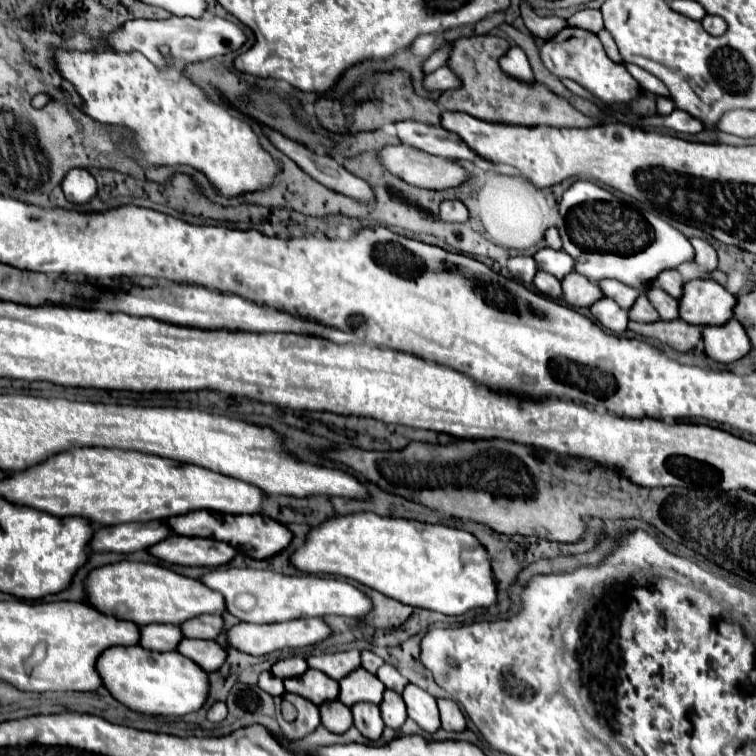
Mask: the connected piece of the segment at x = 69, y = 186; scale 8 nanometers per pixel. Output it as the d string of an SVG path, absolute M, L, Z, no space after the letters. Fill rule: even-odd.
M70 169L62 181L64 195L70 203L82 205L96 197L96 181L86 169Z

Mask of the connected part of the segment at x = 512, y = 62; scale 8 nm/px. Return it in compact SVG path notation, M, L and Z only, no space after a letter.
M510 47L508 53L500 59L500 67L502 67L504 73L508 73L508 75L514 77L514 79L528 81L528 83L534 81L530 63L528 63L528 59L526 59L526 53L524 53L520 47Z

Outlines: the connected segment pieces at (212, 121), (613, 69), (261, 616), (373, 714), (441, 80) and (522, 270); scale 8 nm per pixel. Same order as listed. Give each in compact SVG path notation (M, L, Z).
M112 47L104 49L92 49L92 51L68 51L68 49L54 49L52 55L54 67L58 73L70 81L76 89L76 93L82 99L80 111L86 113L90 119L102 123L102 125L118 125L118 127L128 127L134 137L132 143L136 145L138 153L128 153L142 169L150 167L174 167L174 165L190 165L196 171L202 171L206 179L210 181L212 189L216 195L222 195L226 199L240 197L246 193L254 191L264 191L268 189L278 171L280 165L274 161L270 153L266 153L258 141L258 135L252 131L252 127L234 117L231 109L223 103L214 103L208 99L208 95L196 87L190 79L180 77L180 79L168 79L164 77L164 71L150 63L144 55L128 51L116 51Z
M576 27L562 29L554 39L546 41L540 47L540 59L552 75L568 77L568 79L580 83L604 105L628 105L638 95L636 79L626 71L624 65L618 65L608 59L598 35L594 35L590 31L576 29Z
M226 567L204 573L200 581L206 587L222 593L226 611L244 623L282 623L290 619L324 617L324 615L364 617L368 611L372 611L372 601L354 585L340 579L326 579L318 575L280 575L262 569Z
M356 703L352 707L352 715L354 715L354 727L370 741L380 739L382 729L384 729L384 721L380 717L380 707L374 703Z
M446 65L440 67L440 69L436 69L434 73L430 73L426 77L426 81L424 81L424 87L428 91L436 91L436 89L438 91L448 91L448 89L454 89L458 85L460 85L458 77L454 77L454 73Z
M512 257L512 259L508 259L508 269L522 283L528 281L528 285L532 283L532 279L534 279L534 275L538 271L534 257Z

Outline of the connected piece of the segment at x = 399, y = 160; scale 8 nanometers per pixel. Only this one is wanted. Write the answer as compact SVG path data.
M408 145L384 147L380 151L380 161L390 173L422 189L452 189L468 181L468 173L458 163Z

